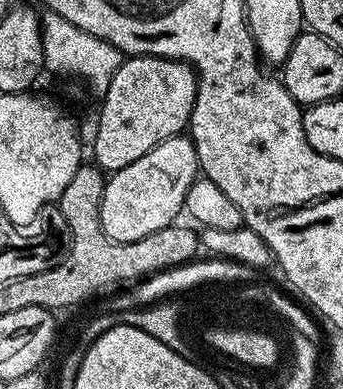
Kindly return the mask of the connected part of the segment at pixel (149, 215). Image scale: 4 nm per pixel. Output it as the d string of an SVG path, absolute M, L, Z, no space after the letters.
M190 136L170 137L157 143L157 147L141 155L137 163L129 163L129 167L121 167L106 178L99 204L99 222L105 235L110 241L124 245L176 224L178 217L175 216L184 212L189 187L200 173L197 151Z

